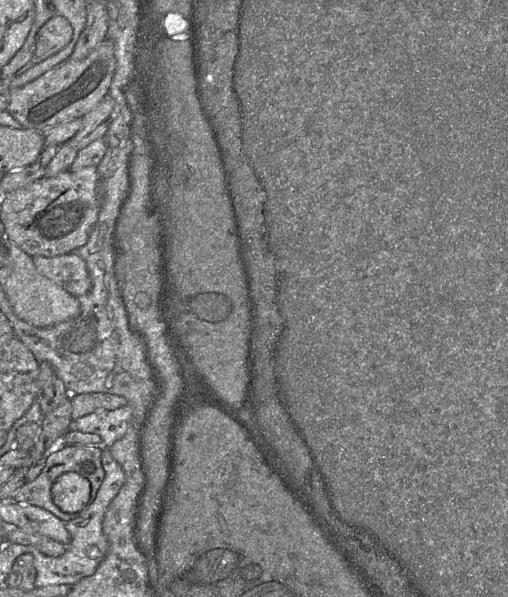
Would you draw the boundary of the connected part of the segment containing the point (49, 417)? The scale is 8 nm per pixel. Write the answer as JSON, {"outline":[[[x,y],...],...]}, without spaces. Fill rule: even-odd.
{"outline":[[[66,400],[63,404],[42,417],[35,447],[24,450],[33,450],[33,452],[36,453],[46,453],[47,456],[47,453],[54,446],[62,446],[62,435],[71,428],[71,418],[71,400]]]}

